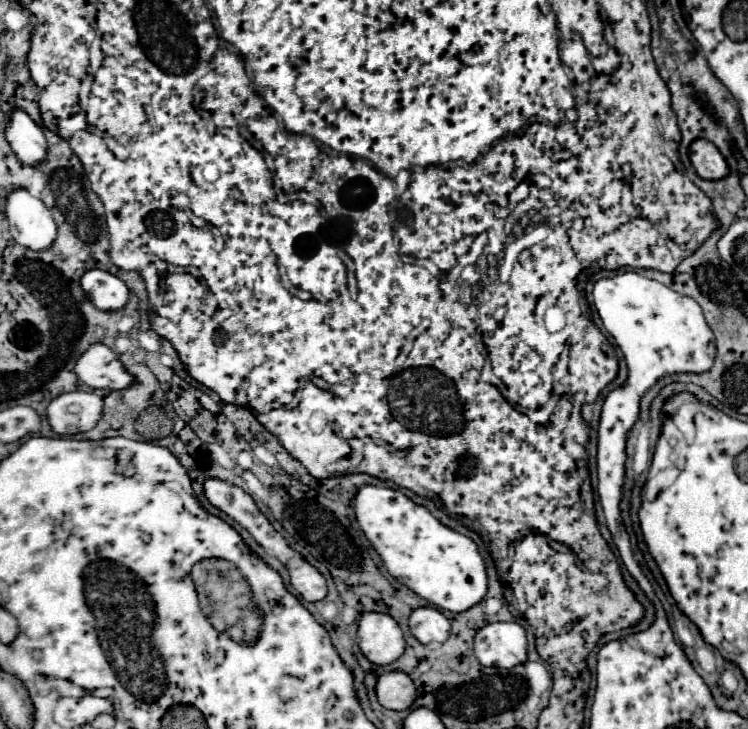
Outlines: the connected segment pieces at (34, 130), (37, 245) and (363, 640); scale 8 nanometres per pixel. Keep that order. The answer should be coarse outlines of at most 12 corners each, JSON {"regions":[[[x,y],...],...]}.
{"regions":[[[14,110],[6,140],[22,164],[46,158],[42,128]],[[28,190],[8,196],[6,216],[18,244],[54,244],[52,212]],[[366,612],[362,654],[376,666],[398,660],[404,634],[390,614]]]}

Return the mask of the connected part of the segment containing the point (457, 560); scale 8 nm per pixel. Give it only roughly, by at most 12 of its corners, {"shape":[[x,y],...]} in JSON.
{"shape":[[394,488],[356,518],[386,570],[442,610],[488,590],[476,542]]}

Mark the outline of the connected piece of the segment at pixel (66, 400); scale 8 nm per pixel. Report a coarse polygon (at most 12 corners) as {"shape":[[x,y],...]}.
{"shape":[[68,392],[48,406],[56,434],[92,430],[102,416],[94,392]]}

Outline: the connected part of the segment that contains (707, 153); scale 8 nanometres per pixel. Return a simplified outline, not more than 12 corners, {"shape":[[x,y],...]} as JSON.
{"shape":[[708,140],[690,146],[690,160],[704,180],[730,172],[724,156]]}

